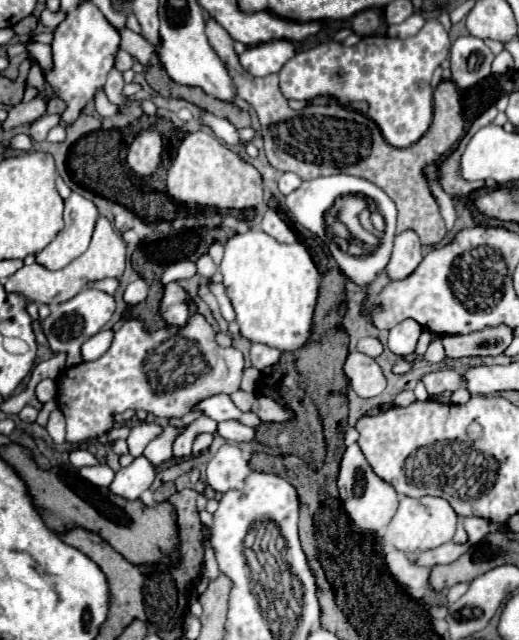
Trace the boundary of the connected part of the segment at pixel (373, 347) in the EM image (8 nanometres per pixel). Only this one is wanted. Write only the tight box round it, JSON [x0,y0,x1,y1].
[357,337,383,357]

